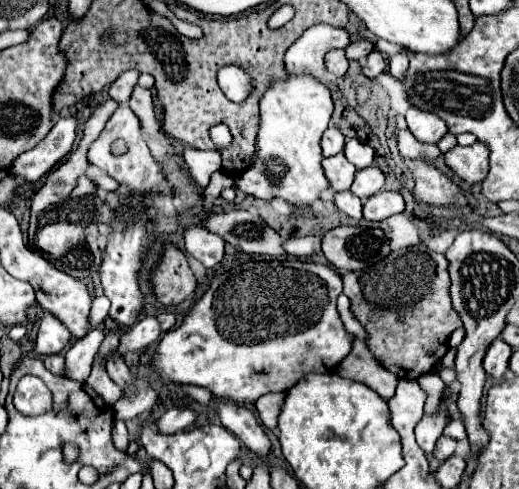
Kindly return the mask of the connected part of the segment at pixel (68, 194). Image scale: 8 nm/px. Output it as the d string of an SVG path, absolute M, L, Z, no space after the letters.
M108 99L104 103L100 103L92 115L88 117L86 125L84 125L84 135L82 141L78 145L78 149L74 153L68 155L66 161L62 161L46 179L46 183L36 191L36 195L32 197L32 207L30 207L30 229L28 229L28 241L34 243L34 235L36 231L40 231L44 225L48 223L56 223L56 221L68 221L68 223L92 223L96 217L96 209L94 203L90 203L94 199L94 183L84 175L86 167L90 165L86 159L86 151L90 147L90 143L102 133L108 117L116 111L118 103Z

